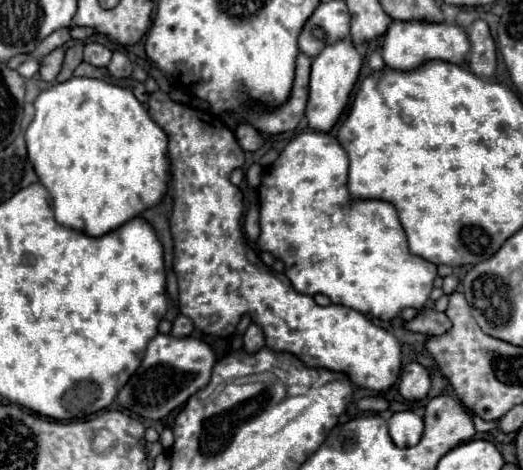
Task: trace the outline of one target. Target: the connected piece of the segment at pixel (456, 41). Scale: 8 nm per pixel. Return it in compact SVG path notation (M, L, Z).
M393 21L385 33L383 59L391 69L409 71L427 59L443 59L449 63L463 63L469 51L469 37L463 27L455 23L429 23L429 21Z

